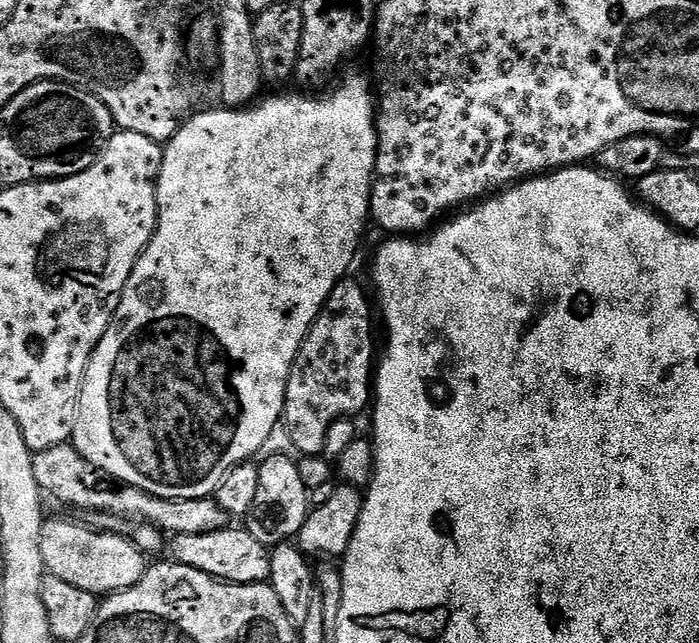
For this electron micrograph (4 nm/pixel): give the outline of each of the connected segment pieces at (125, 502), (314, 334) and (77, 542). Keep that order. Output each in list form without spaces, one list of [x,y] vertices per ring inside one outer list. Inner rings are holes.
[[[51,444],[42,447],[33,455],[34,476],[45,493],[53,492],[62,500],[74,504],[86,504],[90,508],[117,508],[120,512],[137,512],[140,518],[155,522],[161,529],[183,534],[206,532],[211,528],[227,525],[230,516],[224,507],[211,495],[208,496],[151,496],[144,486],[117,486],[100,480],[102,473],[97,464],[92,464],[75,444]],[[120,487],[120,488],[115,488]]]
[[[342,279],[330,290],[294,358],[286,382],[282,424],[288,427],[293,446],[308,456],[318,455],[327,446],[328,431],[343,412],[367,409],[374,396],[374,308],[369,293],[367,296],[363,286],[352,279]]]
[[[49,515],[42,526],[42,558],[45,569],[67,577],[73,584],[91,590],[96,594],[119,592],[122,587],[136,583],[146,571],[146,554],[136,545],[131,535],[123,536],[120,532],[107,532],[104,528],[95,528],[76,516]]]

